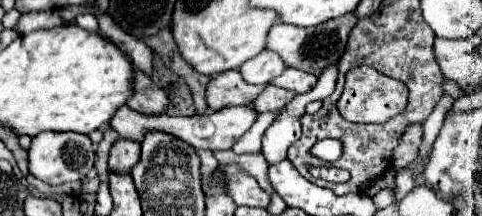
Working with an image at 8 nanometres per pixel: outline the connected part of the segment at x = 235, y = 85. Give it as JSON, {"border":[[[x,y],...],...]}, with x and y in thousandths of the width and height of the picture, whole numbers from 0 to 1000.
{"border":[[[467,329],[434,375],[425,468],[438,514],[454,514],[479,486],[521,486],[525,449],[533,449],[541,412],[546,394],[508,384],[496,329]]]}

